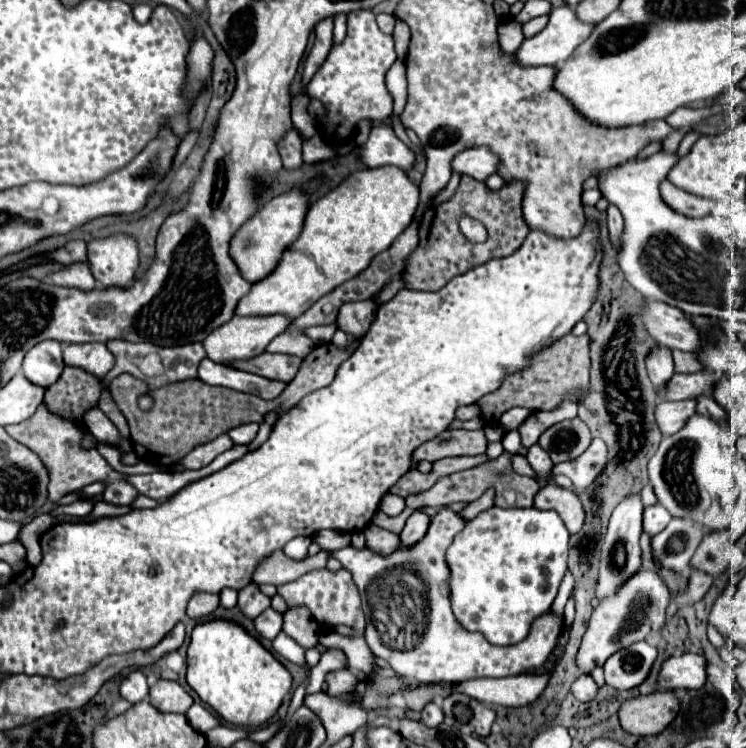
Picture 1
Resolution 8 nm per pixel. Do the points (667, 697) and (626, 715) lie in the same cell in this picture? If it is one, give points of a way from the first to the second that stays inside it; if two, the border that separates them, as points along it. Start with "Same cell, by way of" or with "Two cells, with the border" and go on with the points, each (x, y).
Same cell, by way of (660, 705), (649, 711)

